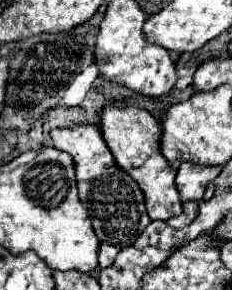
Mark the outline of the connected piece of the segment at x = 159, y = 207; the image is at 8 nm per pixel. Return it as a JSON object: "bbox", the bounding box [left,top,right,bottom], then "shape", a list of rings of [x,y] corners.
{"bbox":[101,104,183,220],"shape":[[[115,104],[105,106],[103,118],[101,118],[101,130],[103,130],[103,138],[115,158],[115,164],[125,170],[127,174],[131,174],[131,178],[135,178],[135,182],[139,184],[139,188],[143,190],[145,196],[145,208],[151,220],[169,220],[177,214],[183,212],[181,208],[181,198],[177,194],[175,188],[175,166],[171,166],[161,150],[159,150],[159,130],[161,126],[157,124],[157,120],[143,108],[117,108]]]}

